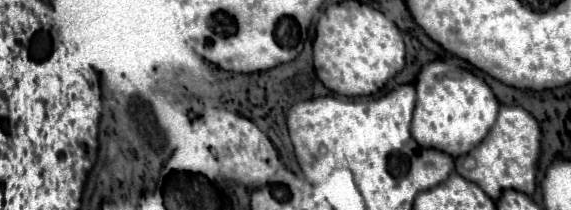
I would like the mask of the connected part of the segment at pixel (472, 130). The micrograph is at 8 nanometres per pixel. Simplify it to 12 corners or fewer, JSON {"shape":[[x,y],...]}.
{"shape":[[437,59],[421,69],[411,135],[457,159],[495,123],[481,77]]}

